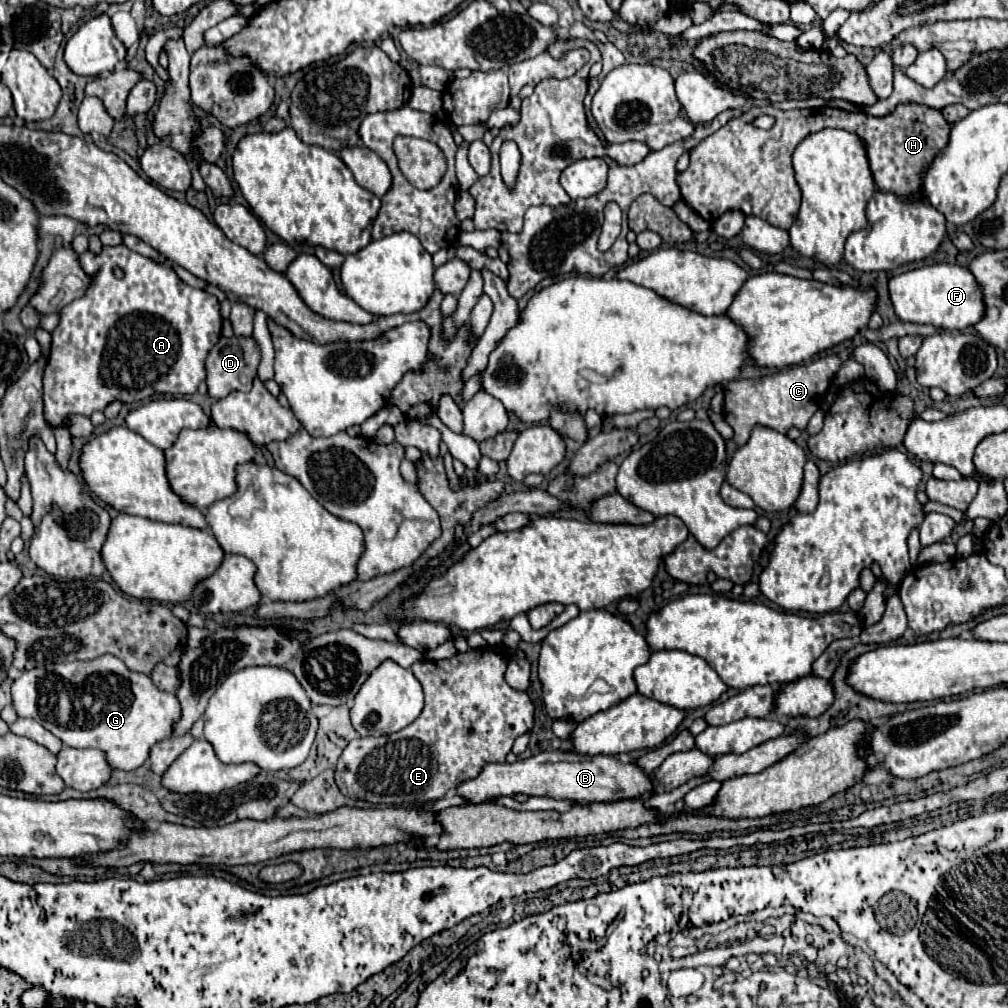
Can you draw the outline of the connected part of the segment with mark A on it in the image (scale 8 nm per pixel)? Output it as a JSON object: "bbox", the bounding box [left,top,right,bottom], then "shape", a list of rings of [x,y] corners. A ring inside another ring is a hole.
{"bbox":[43,244,222,426],"shape":[[[124,244],[102,246],[100,254],[86,250],[78,254],[78,260],[86,274],[96,274],[96,282],[82,298],[60,310],[60,322],[52,332],[52,348],[43,375],[44,414],[48,424],[60,426],[70,414],[90,416],[96,410],[104,410],[112,400],[144,402],[166,394],[194,394],[206,378],[204,360],[208,350],[218,342],[222,330],[216,296],[184,284],[172,266],[132,252]],[[114,268],[120,268],[124,276],[116,278]]]}

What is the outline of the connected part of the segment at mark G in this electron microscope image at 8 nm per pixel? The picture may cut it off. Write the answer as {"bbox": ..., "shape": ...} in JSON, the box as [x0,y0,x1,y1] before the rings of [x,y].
{"bbox":[12,654,180,770],"shape":[[[102,654],[102,656],[94,658],[94,660],[74,660],[74,662],[48,664],[48,666],[42,666],[42,668],[24,670],[22,676],[16,678],[14,684],[12,684],[12,704],[14,704],[14,710],[18,712],[20,718],[34,718],[46,730],[50,730],[52,734],[56,734],[66,746],[70,746],[70,748],[98,748],[98,750],[102,750],[106,754],[106,762],[110,764],[110,768],[116,768],[116,770],[136,770],[138,766],[142,766],[148,760],[148,750],[154,746],[154,742],[160,742],[162,738],[170,736],[172,734],[172,724],[180,716],[180,704],[178,704],[178,700],[176,700],[174,694],[158,690],[146,674],[130,672],[130,668],[124,662],[120,662],[116,656],[112,656],[112,654]]]}

